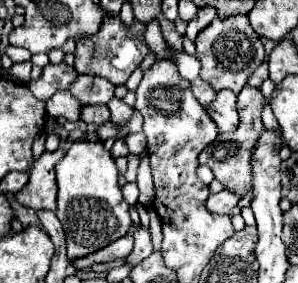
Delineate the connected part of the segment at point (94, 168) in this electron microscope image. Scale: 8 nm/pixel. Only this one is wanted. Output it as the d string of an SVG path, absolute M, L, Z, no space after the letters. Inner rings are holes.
M74 141L64 159L56 165L58 209L56 217L64 227L68 259L74 261L124 237L130 229L128 203L118 185L118 169L102 143Z

